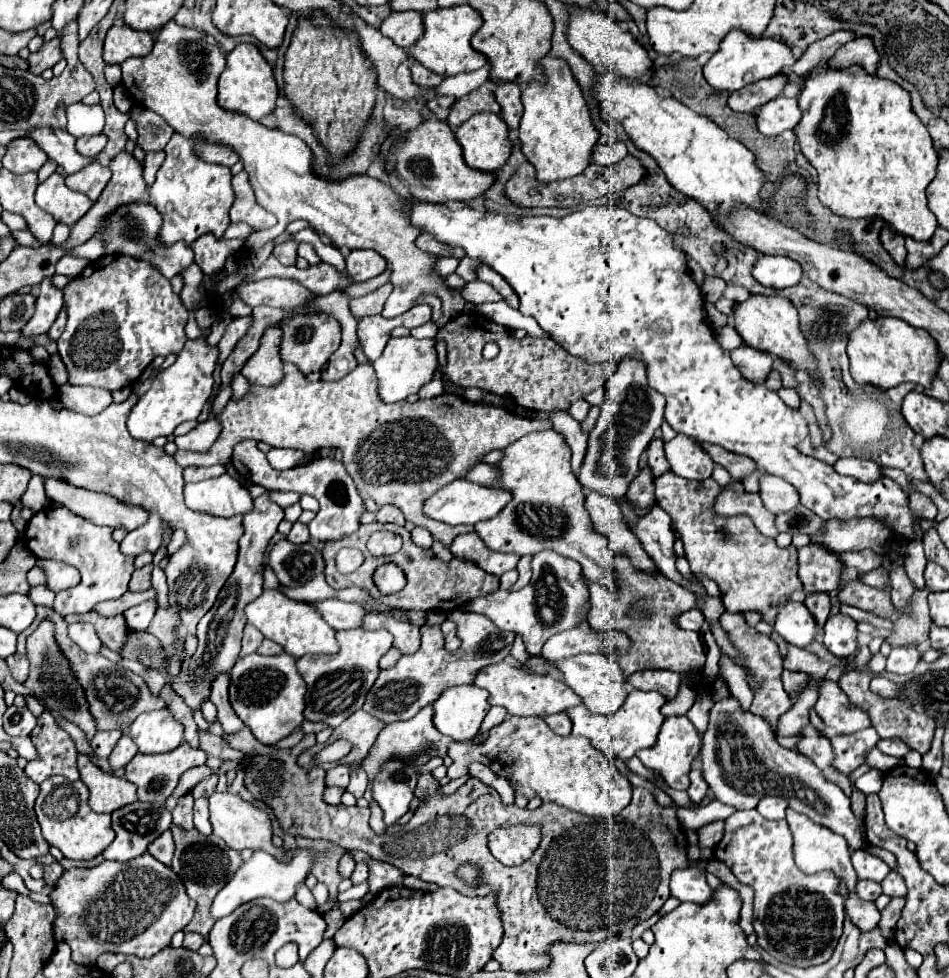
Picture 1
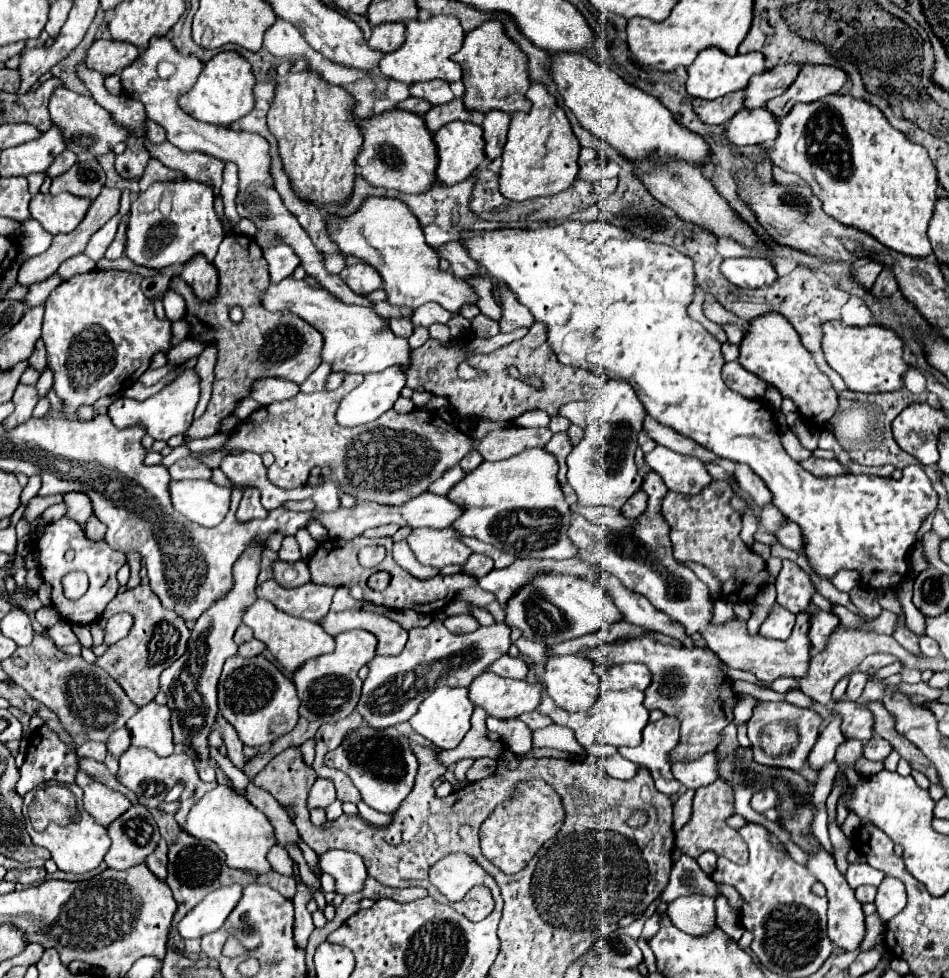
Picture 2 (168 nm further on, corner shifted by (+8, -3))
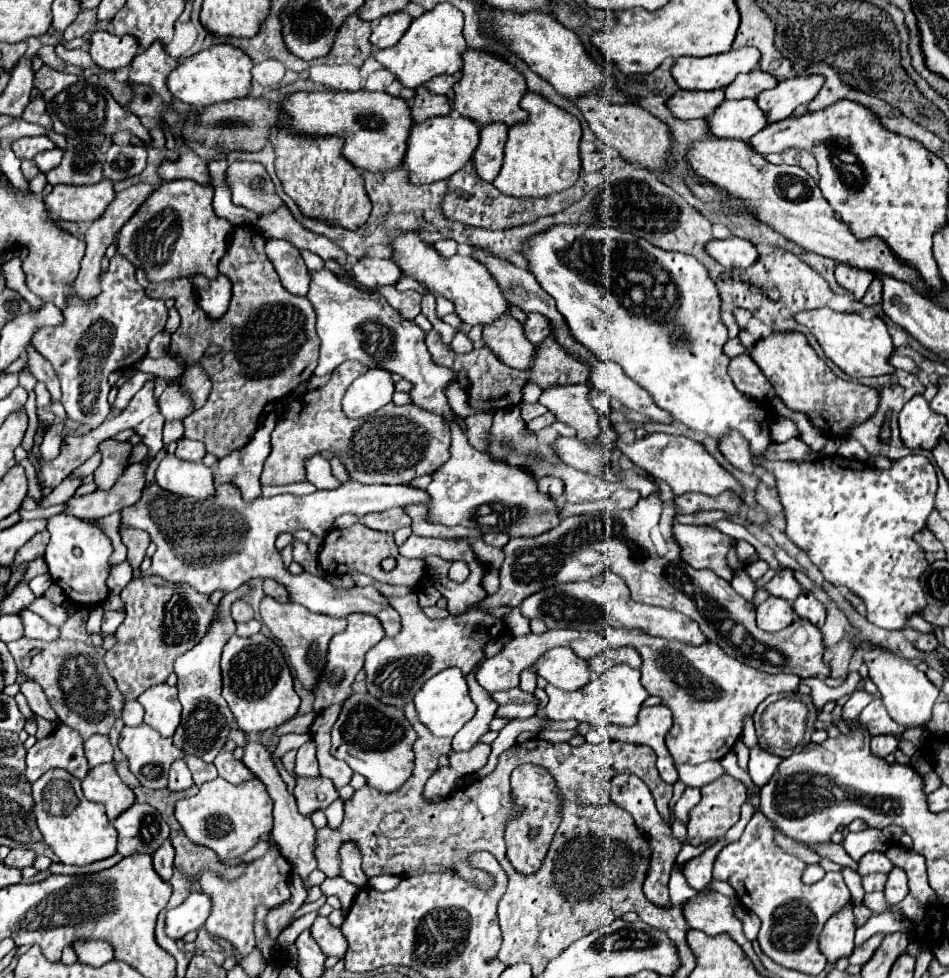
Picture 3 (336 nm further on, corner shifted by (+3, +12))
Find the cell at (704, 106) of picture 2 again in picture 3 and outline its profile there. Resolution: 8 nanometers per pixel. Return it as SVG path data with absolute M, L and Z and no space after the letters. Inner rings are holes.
M679 89L665 105L669 105L669 111L677 119L705 119L709 117L715 107L723 101L723 89L717 89L713 93L689 93Z

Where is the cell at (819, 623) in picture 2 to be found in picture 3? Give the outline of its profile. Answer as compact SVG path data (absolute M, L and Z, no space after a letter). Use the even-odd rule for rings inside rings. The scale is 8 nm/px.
M803 589L801 595L793 601L793 611L795 611L797 617L807 619L809 623L813 623L813 625L819 627L819 629L823 627L825 613L827 613L827 609L823 607L823 603L817 601L817 599L813 597L813 593L807 591L807 589Z

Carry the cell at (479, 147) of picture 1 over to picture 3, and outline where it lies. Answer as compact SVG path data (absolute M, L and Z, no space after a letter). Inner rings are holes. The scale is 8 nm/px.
M451 113L447 117L433 117L423 123L415 123L409 133L409 149L405 153L405 163L401 163L409 171L411 185L425 185L435 183L441 179L449 179L457 173L473 155L475 147L479 145L479 125Z

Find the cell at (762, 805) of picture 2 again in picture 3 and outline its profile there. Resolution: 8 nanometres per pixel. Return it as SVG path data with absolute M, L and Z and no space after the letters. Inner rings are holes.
M753 747L751 749L751 755L749 755L749 775L751 775L751 781L759 787L763 787L769 777L775 773L777 765L781 763L781 757L761 749L761 747Z

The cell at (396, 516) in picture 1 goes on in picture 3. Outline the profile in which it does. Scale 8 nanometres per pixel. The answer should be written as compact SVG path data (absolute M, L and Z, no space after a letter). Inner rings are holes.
M393 507L393 509L387 509L387 511L369 513L369 515L361 517L361 523L367 525L369 529L375 529L375 531L395 533L397 529L411 525L411 517L405 515L405 511L401 507Z

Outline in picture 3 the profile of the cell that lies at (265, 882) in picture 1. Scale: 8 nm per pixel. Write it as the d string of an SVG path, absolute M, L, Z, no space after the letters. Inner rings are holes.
M195 891L179 907L165 913L165 935L171 939L181 939L189 931L197 931L209 917L211 901L207 895Z

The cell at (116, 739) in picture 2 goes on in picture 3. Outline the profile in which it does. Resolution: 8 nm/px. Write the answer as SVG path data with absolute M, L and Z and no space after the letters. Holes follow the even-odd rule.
M127 701L123 707L123 721L129 727L143 723L143 705L139 701Z

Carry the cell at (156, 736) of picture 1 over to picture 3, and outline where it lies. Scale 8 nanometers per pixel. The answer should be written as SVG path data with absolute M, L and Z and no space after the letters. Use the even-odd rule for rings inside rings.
M167 683L155 685L139 697L139 703L145 707L145 723L157 729L161 737L171 737L175 733L179 719L181 719L181 703L177 701L177 687L169 687Z

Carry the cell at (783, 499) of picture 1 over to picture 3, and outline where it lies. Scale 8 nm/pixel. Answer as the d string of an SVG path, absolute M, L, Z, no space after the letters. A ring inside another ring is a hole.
M729 433L729 437L719 439L719 451L723 457L737 469L745 473L753 473L753 455L749 453L749 443L739 435L739 433Z

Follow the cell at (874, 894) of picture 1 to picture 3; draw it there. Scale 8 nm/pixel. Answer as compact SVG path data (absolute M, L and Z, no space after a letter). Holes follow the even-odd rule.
M865 875L863 889L865 891L883 891L885 881L887 881L887 875Z

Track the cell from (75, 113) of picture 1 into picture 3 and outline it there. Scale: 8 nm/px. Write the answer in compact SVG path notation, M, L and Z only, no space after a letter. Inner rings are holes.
M21 137L11 145L11 149L15 151L19 159L33 159L37 153L53 149L53 147L55 143L47 137Z

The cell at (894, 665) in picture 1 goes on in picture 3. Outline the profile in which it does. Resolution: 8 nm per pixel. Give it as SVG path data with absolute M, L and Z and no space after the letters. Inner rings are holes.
M855 691L855 693L849 697L849 701L843 705L843 719L845 719L845 721L855 721L855 719L859 717L859 713L863 711L863 707L865 707L871 699L875 699L875 697L869 695L867 691Z

